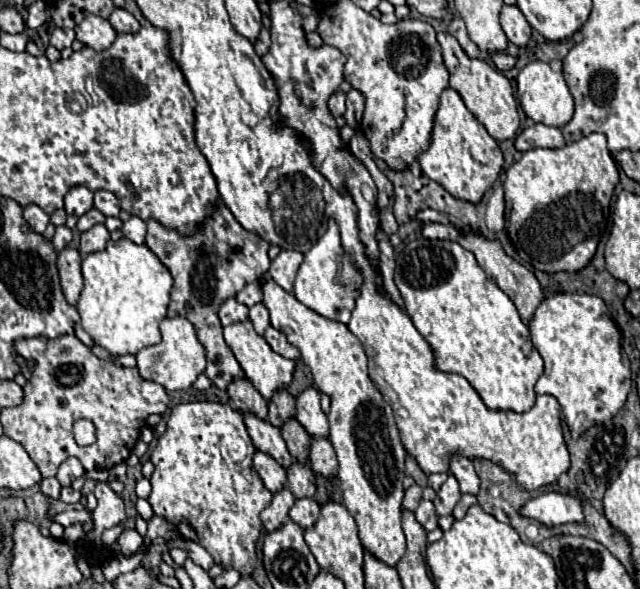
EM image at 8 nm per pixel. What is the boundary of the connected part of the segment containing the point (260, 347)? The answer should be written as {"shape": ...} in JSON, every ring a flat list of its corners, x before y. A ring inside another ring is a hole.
{"shape":[[250,320,226,326,224,328,224,340,230,346,230,350,234,352,238,364,242,366,242,370,246,374,246,378,252,382,252,386,262,394,262,398,266,402,270,402,270,398,276,390,286,390,288,388,288,384,292,382,296,360,282,358,280,354,270,350,270,346,266,346,266,340,254,332,254,328,250,326]]}

